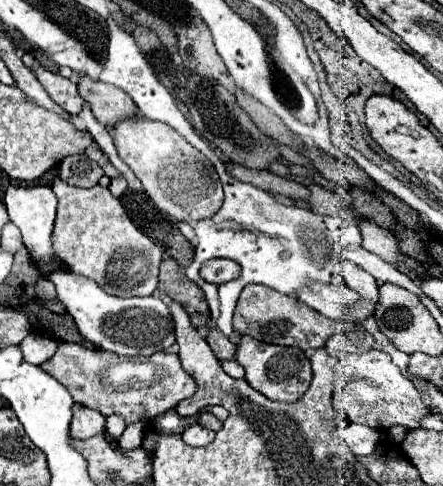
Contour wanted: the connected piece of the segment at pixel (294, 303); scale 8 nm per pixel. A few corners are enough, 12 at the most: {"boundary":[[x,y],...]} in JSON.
{"boundary":[[244,286],[234,330],[324,348],[336,320],[268,286]]}

